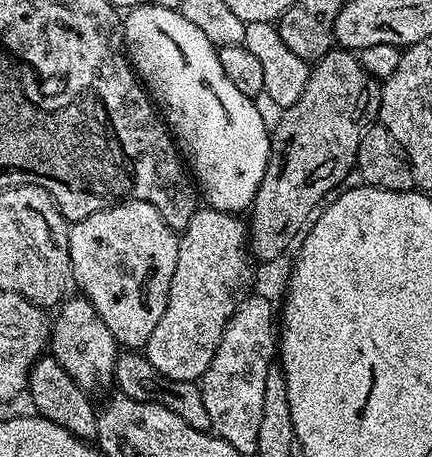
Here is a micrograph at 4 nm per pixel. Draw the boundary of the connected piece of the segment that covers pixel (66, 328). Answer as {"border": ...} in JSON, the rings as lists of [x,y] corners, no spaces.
{"border":[[[76,295],[64,299],[58,307],[57,322],[52,323],[49,334],[49,352],[69,372],[69,376],[73,376],[73,380],[77,380],[77,384],[82,390],[95,392],[98,386],[103,386],[106,382],[110,383],[114,379],[119,345],[109,328],[106,328],[105,322],[101,320],[91,302],[84,295]]]}

